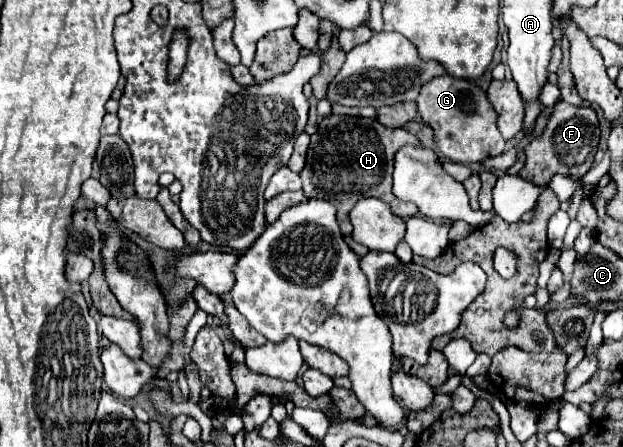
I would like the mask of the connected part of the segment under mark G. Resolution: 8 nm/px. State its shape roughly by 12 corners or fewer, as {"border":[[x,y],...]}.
{"border":[[444,74],[416,104],[438,154],[474,164],[504,152],[486,92]]}

